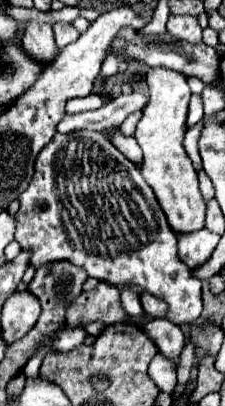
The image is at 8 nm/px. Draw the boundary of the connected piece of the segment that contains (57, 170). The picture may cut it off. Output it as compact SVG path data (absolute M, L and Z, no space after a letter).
M56 133L56 137L40 151L40 157L36 157L36 173L28 189L20 195L16 221L16 241L22 245L22 249L32 249L30 263L34 267L68 259L86 269L90 277L118 285L136 285L154 297L160 297L168 305L164 319L172 321L174 325L194 323L200 317L202 281L192 275L192 269L184 265L184 261L180 261L176 235L172 233L152 187L144 181L140 169L106 139L106 133Z

